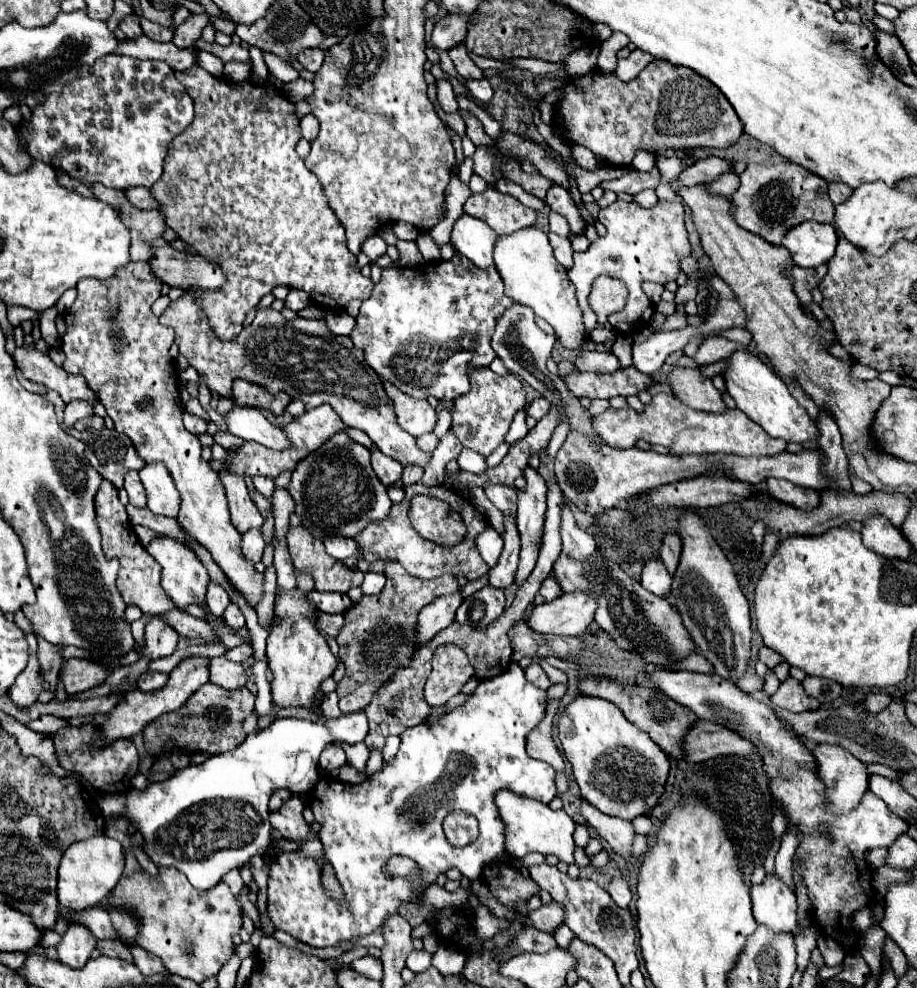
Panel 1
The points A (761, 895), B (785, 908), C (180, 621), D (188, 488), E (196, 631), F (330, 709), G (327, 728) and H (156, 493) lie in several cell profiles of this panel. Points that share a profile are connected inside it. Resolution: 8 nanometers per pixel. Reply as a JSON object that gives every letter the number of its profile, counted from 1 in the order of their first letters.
{"A":1,"B":1,"C":2,"D":3,"E":2,"F":4,"G":5,"H":6}

